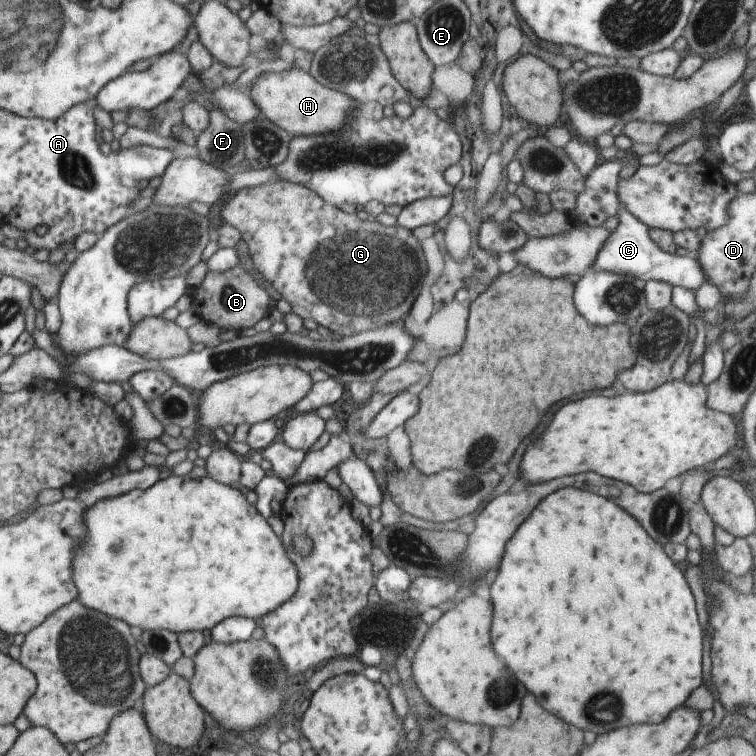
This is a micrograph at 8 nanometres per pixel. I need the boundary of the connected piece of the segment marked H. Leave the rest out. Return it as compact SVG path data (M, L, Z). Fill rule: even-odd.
M300 68L268 76L262 73L248 92L259 108L260 114L277 124L292 138L337 133L347 126L349 115L354 113L356 108L356 102L346 93L320 84L309 72Z

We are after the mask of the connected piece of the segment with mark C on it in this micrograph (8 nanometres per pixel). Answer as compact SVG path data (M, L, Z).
M622 204L617 216L619 216L620 223L600 247L600 252L596 255L591 270L630 275L644 282L649 280L664 281L673 287L686 287L693 291L698 290L707 281L707 277L695 256L690 254L679 256L676 253L663 251L650 238L650 228L640 222L627 209L624 209Z

